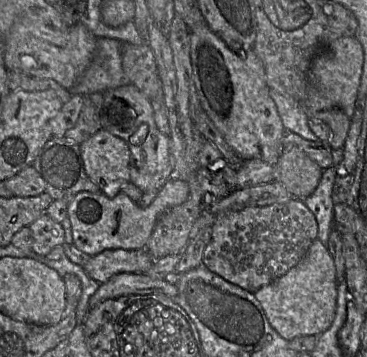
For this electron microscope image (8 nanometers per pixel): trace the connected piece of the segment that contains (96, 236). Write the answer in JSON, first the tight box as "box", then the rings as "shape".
{"box":[67,178,189,256],"shape":[[[171,178],[161,189],[154,201],[146,208],[141,208],[129,196],[119,193],[110,198],[101,191],[97,193],[82,191],[67,204],[68,219],[71,222],[72,236],[74,245],[89,256],[95,256],[104,250],[123,249],[141,250],[146,249],[147,242],[154,230],[159,217],[168,209],[183,204],[189,197],[189,185],[187,182]]]}

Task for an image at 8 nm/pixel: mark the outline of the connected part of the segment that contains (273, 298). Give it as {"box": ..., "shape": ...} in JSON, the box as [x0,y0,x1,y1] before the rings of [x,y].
{"box":[254,238,337,340],"shape":[[[317,238],[304,258],[283,276],[254,293],[271,327],[285,340],[300,336],[319,336],[326,331],[335,316],[337,279],[333,259]]]}

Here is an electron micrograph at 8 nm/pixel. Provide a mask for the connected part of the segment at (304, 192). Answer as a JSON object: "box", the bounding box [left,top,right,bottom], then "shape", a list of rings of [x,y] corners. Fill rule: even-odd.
{"box":[275,147,323,200],"shape":[[[283,147],[275,165],[275,181],[282,183],[296,199],[304,200],[317,188],[323,169],[299,147]]]}

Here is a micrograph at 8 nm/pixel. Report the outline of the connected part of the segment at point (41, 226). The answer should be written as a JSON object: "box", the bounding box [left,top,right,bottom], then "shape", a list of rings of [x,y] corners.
{"box":[29,213,65,256],"shape":[[[46,213],[32,222],[29,227],[33,237],[32,250],[41,256],[46,256],[53,248],[65,243],[62,225]]]}

